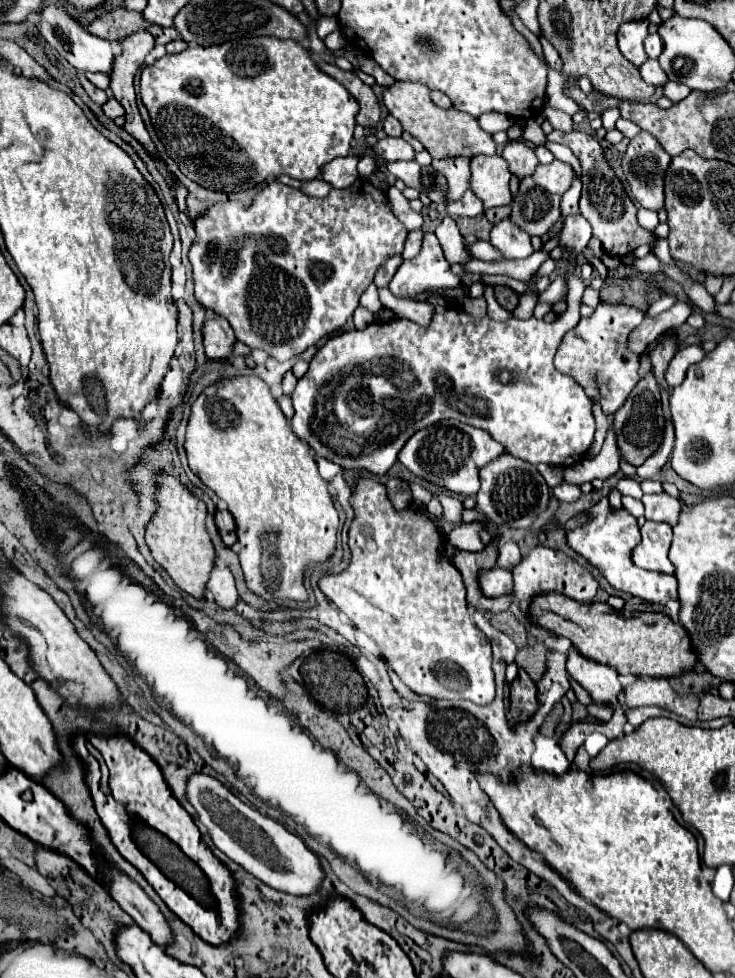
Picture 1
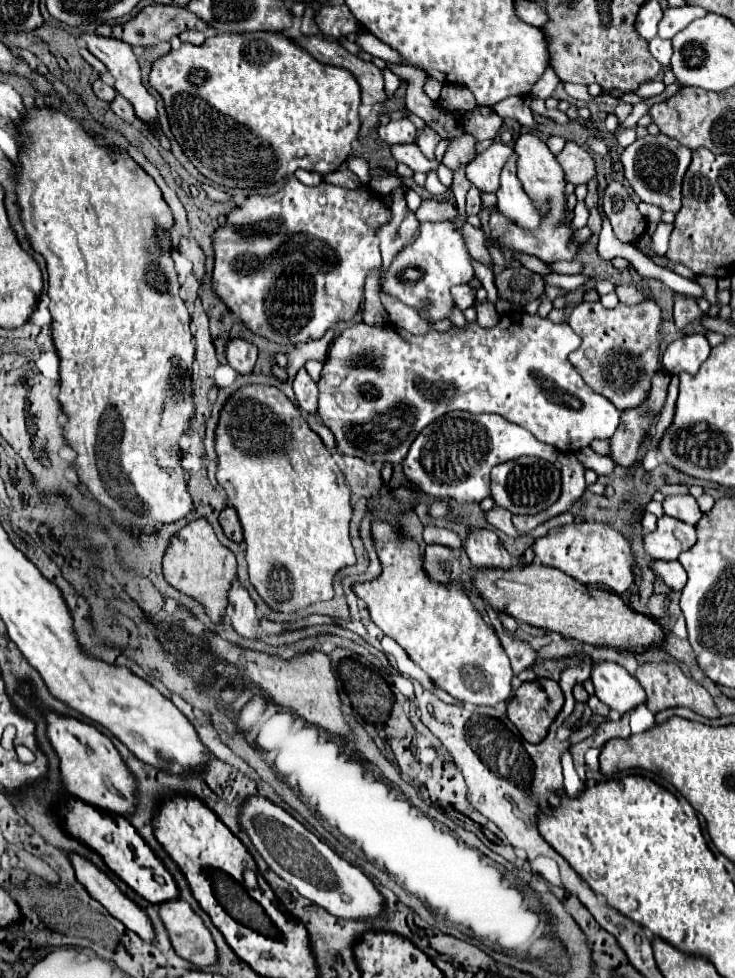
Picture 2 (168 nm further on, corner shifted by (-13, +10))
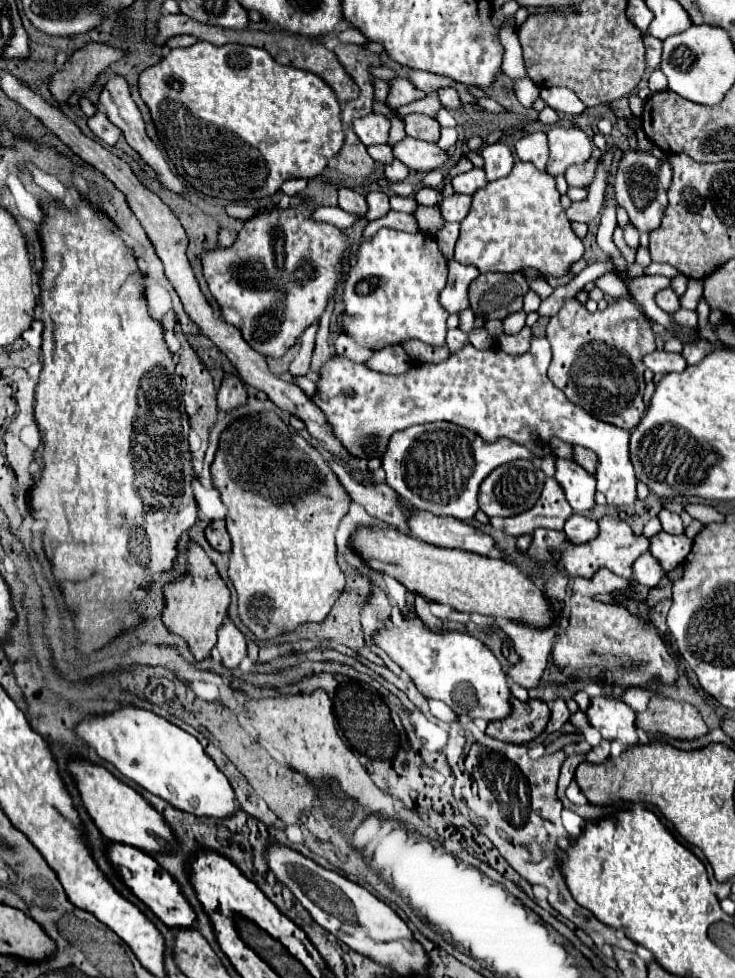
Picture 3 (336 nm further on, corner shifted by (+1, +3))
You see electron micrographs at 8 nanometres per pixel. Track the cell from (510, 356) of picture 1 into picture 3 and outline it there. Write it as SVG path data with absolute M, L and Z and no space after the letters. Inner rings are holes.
M533 337L531 347L523 355L509 355L501 347L493 345L491 349L479 351L471 343L463 349L449 355L449 359L441 363L413 363L409 371L401 375L385 375L379 371L371 371L365 363L355 363L343 355L333 355L323 367L321 377L317 381L317 393L311 401L323 411L327 423L331 425L333 435L347 449L347 453L355 459L373 459L383 457L387 451L389 439L393 433L413 427L417 423L431 421L451 421L457 425L465 425L467 429L475 429L477 435L485 437L485 441L495 441L497 437L507 437L517 443L541 441L549 443L551 439L561 439L569 445L581 445L599 455L599 487L607 497L609 505L633 505L637 499L635 485L637 477L633 465L629 461L629 431L619 429L615 425L603 423L589 415L583 407L571 403L561 389L553 385L547 377L547 367L551 361L551 345L547 337Z

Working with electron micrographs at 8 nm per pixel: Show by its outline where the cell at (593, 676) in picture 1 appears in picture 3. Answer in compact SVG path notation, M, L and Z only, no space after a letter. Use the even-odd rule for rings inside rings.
M597 695L591 697L589 709L587 709L589 723L599 729L603 739L619 739L623 745L637 745L637 733L635 733L635 711L625 705L619 697L605 697Z

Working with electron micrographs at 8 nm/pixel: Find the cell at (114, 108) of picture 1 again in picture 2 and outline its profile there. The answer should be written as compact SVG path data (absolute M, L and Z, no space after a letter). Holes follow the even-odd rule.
M117 94L115 100L111 102L111 110L113 110L119 118L123 118L125 122L129 122L129 124L135 124L135 122L137 122L135 110L131 110L131 104L129 104L125 98L121 98L119 94Z

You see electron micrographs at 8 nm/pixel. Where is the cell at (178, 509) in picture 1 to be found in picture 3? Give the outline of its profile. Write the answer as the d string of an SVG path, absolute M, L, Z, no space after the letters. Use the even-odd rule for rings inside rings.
M189 541L187 545L185 575L181 575L179 579L163 587L163 599L165 599L163 623L167 625L167 629L187 639L191 653L195 655L197 661L207 657L217 643L217 629L221 621L227 617L229 589L223 583L221 575L217 573L217 567L213 565L213 561L205 555L205 551L195 541Z

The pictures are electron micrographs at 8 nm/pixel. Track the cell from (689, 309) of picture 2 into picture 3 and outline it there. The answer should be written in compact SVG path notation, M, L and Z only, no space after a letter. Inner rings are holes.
M671 287L659 291L657 297L655 297L655 301L657 301L657 305L659 305L665 313L675 313L675 311L679 311L679 299L677 299L677 295L673 293Z

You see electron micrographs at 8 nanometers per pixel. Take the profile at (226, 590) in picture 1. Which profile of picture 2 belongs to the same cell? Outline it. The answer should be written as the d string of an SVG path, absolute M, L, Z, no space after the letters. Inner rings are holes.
M235 582L229 590L229 606L227 606L225 618L229 620L229 624L235 628L235 632L239 636L249 638L249 640L259 638L257 636L259 618L257 618L257 612L255 612L255 604L249 598L247 590L239 582Z

